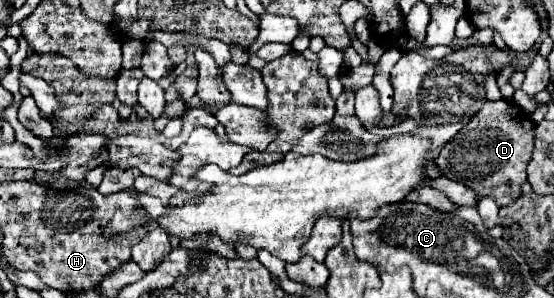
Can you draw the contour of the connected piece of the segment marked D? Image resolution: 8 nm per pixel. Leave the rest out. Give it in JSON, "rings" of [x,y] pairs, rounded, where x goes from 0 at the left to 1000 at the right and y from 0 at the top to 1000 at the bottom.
{"rings":[[[879,336],[818,470],[800,490],[785,550],[800,591],[850,624],[868,664],[886,658],[901,691],[915,691],[940,658],[940,624],[951,604],[951,550],[962,510],[962,430],[962,403],[933,349]]]}

